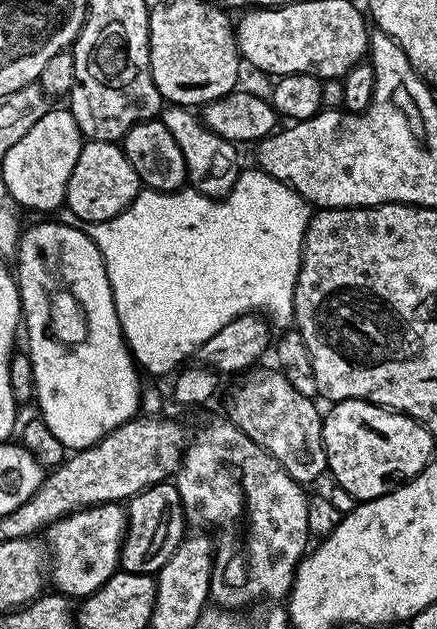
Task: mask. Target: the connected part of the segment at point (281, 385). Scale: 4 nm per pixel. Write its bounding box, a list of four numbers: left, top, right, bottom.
[229,371,328,481]

